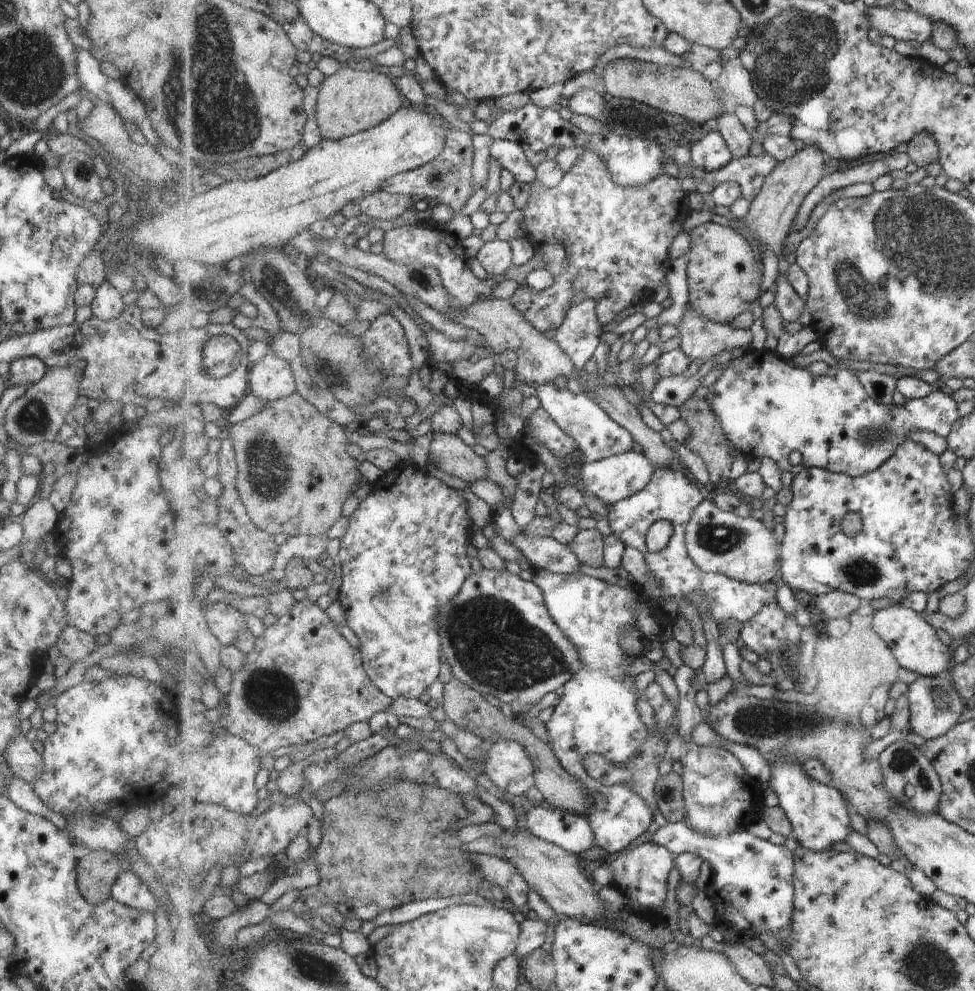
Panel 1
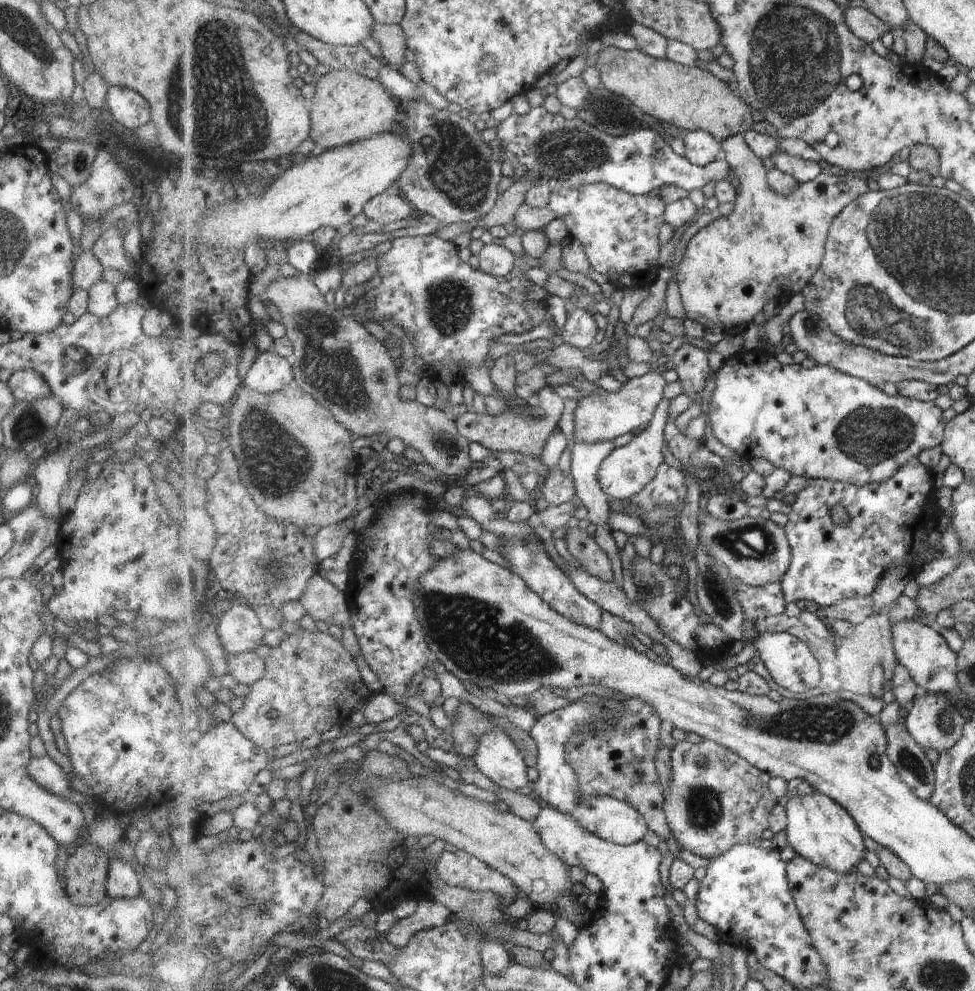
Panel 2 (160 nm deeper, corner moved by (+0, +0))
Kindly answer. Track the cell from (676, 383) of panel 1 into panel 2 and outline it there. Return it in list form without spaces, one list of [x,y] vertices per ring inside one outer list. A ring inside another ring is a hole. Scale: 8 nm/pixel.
[[[663,399],[657,407],[650,425],[623,447],[617,447],[603,462],[598,474],[598,479],[605,494],[611,499],[628,501],[638,495],[658,474],[661,465],[669,458],[663,456],[663,446],[666,445],[663,432],[667,426],[669,414],[669,399]]]

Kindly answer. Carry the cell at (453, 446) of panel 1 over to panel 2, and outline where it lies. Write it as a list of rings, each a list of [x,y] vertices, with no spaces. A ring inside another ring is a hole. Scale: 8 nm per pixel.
[[[306,274],[292,278],[279,275],[276,281],[269,284],[264,294],[283,316],[281,324],[284,325],[286,336],[293,344],[291,360],[294,365],[295,384],[326,406],[355,438],[360,436],[377,438],[381,434],[385,434],[389,440],[400,438],[405,446],[418,450],[440,476],[456,476],[462,481],[477,463],[471,460],[467,451],[470,440],[460,433],[456,421],[449,420],[443,410],[434,406],[426,407],[415,400],[403,400],[399,394],[401,382],[397,378],[396,362],[388,348],[383,346],[362,323],[355,321],[353,317],[344,316],[332,304],[325,302],[325,295],[317,288],[312,278]]]

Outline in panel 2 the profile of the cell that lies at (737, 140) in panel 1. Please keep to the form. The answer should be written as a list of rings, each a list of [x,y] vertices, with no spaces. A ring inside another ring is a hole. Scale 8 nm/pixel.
[[[743,134],[724,140],[724,159],[732,166],[738,179],[738,197],[728,215],[716,214],[715,220],[688,240],[686,251],[678,264],[678,284],[686,316],[713,330],[739,330],[751,324],[767,302],[777,300],[781,306],[802,290],[821,268],[826,253],[826,244],[833,221],[862,194],[869,191],[864,179],[848,176],[837,177],[821,173],[815,180],[801,183],[792,193],[778,193],[768,181],[768,172],[761,159],[753,152]]]

